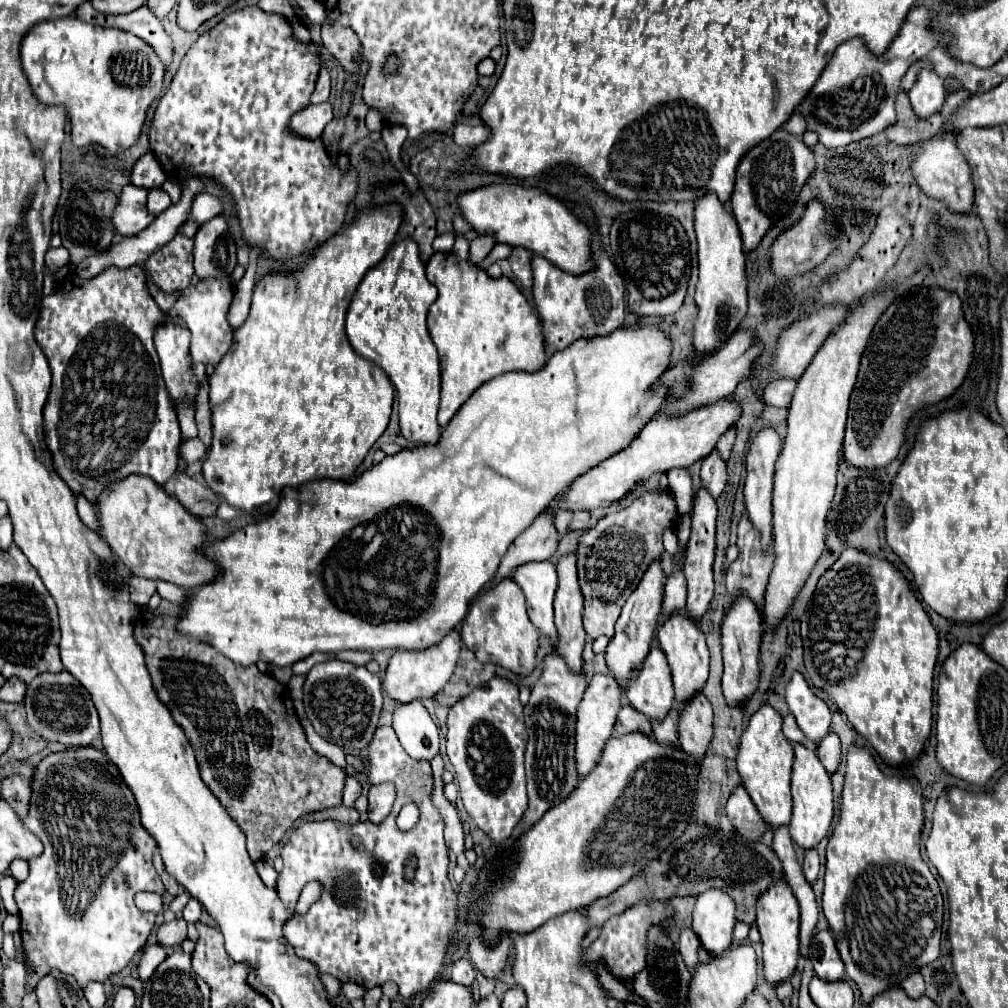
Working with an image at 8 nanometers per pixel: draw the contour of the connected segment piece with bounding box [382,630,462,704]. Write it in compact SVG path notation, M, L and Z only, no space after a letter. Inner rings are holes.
M452 630L452 632L448 632L448 636L444 636L444 640L440 640L440 644L432 644L432 648L426 648L420 652L396 650L392 654L386 674L382 678L382 690L388 694L388 698L392 698L394 702L400 702L400 704L406 704L412 700L434 698L444 688L448 678L452 676L454 666L458 662L460 646L462 646L462 638L456 630Z

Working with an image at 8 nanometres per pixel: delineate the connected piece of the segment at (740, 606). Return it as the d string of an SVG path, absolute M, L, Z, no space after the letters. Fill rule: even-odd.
M738 598L736 606L728 608L722 620L722 656L724 656L724 676L722 690L730 706L740 706L750 700L760 682L760 640L762 640L762 616L756 604L748 598Z

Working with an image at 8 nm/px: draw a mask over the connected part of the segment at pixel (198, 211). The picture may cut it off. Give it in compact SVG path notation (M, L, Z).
M198 196L194 200L190 218L198 220L198 224L202 224L202 222L218 216L220 212L222 212L222 202L216 196Z

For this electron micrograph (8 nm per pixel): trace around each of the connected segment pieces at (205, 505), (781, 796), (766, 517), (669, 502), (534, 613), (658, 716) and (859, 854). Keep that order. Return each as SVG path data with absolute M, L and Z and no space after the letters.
M176 474L164 484L164 490L178 498L180 504L198 518L216 516L216 510L222 502L222 498L214 494L206 484L190 478L188 474Z
M760 706L752 718L748 728L742 734L742 744L738 752L738 770L744 788L748 790L752 802L758 812L764 816L770 828L778 828L790 822L792 816L792 794L790 794L790 774L794 762L794 748L788 738L782 734L782 716L770 706Z
M764 428L750 442L750 448L746 454L746 484L744 484L746 514L752 520L754 528L760 530L762 548L768 548L772 540L772 490L774 490L774 472L776 472L776 460L780 456L780 450L782 450L782 442L778 432L774 428Z
M644 490L638 496L638 500L634 500L628 508L624 508L620 512L606 514L604 518L600 518L596 522L594 528L590 528L588 532L582 534L578 550L576 550L576 554L578 554L578 580L582 586L582 594L584 594L584 630L592 640L598 636L606 636L606 638L614 636L614 624L620 616L620 608L624 606L624 602L628 600L632 590L638 586L638 582L642 580L646 568L654 560L662 558L662 554L664 554L662 534L666 528L672 528L678 522L678 516L680 514L676 510L674 496L670 496L664 490Z
M528 562L514 572L514 582L522 588L528 606L528 618L536 630L556 644L554 626L554 592L558 586L556 566L552 562Z
M658 646L650 648L644 666L640 672L636 672L626 696L630 706L642 712L648 720L664 720L666 714L672 710L672 676L666 656Z
M852 746L848 750L846 756L846 782L844 782L844 792L842 792L842 806L840 806L840 820L832 832L832 836L828 838L828 846L826 846L826 876L824 876L824 898L822 898L822 906L824 906L824 916L830 924L830 930L834 932L836 938L836 948L840 952L840 958L846 966L846 976L850 980L856 982L862 1000L868 1004L876 994L892 988L892 986L900 986L912 972L920 970L924 964L936 960L940 956L940 926L942 926L942 894L938 888L936 878L932 876L928 864L922 860L920 856L920 834L922 834L922 826L924 826L924 812L922 812L922 790L916 778L886 778L874 758L870 756L870 752L866 748L858 748Z

